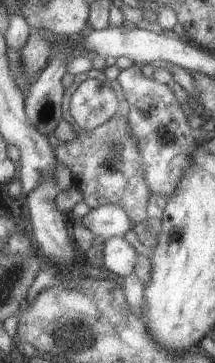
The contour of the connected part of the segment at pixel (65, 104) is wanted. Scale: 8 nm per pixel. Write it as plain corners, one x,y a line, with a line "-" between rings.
76,73
73,76
72,84
70,84
68,88
63,89
63,97
61,100
62,118
72,125
72,129
78,135
78,139
65,143
58,141
59,146
56,148
56,152
54,152
55,159
64,163
68,167
71,174
71,182
76,185
78,190
82,193
82,201
88,206
88,208
93,209
107,204
118,205
127,214
131,226
134,226
135,224
138,224
138,222
142,222
142,220
146,220
147,218
146,202
148,201
149,190
143,179
143,163
141,162
140,153
136,150
134,139
127,129
128,103
125,101
123,90
118,84
118,81
107,81
106,84
111,88
111,91
117,98
117,109
112,116
109,116
109,119
106,120
106,122
99,124
93,129
81,129
73,123
73,118
70,116
69,100
71,94
76,90
76,86
84,80
82,76
86,76
88,79
88,74

